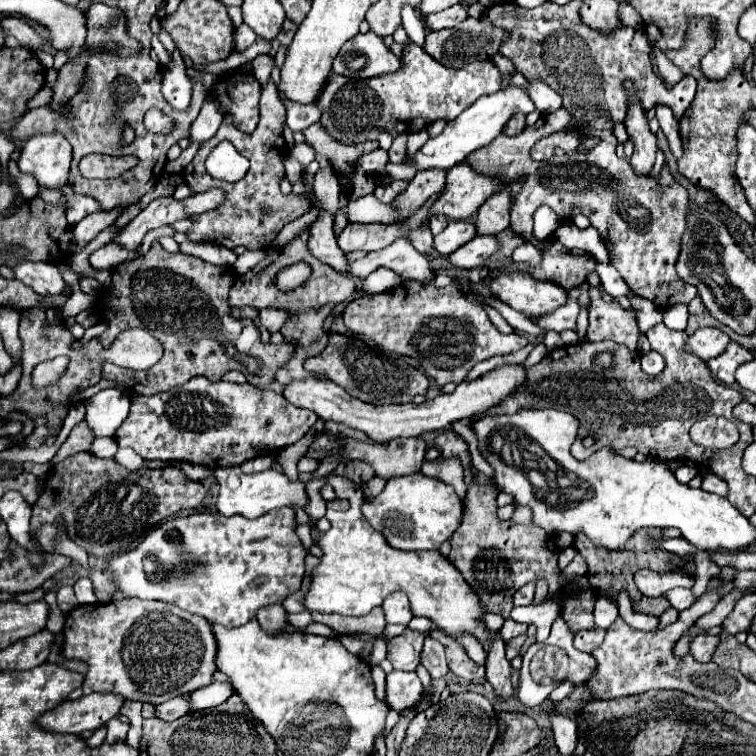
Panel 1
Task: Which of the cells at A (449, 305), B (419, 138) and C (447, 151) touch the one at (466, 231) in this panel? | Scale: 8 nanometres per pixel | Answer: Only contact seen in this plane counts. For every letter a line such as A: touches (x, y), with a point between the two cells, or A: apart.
A: apart
B: apart
C: apart

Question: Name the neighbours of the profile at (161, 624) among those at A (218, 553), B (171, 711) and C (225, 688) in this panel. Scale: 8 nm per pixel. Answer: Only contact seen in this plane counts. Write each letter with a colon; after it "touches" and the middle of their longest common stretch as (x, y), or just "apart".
A: touches (168, 602)
B: touches (170, 698)
C: touches (200, 687)

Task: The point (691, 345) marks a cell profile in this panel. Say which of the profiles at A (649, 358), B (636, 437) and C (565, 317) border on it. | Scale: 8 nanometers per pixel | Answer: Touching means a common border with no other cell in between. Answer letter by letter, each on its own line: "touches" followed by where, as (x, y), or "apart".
A: apart
B: touches (690, 353)
C: apart

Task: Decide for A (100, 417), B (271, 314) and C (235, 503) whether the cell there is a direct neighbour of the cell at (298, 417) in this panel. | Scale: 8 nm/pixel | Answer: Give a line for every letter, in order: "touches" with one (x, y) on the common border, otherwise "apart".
A: touches (123, 420)
B: apart
C: touches (226, 466)

